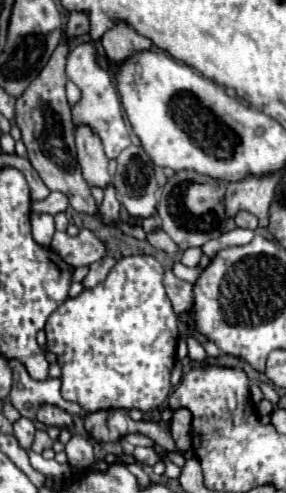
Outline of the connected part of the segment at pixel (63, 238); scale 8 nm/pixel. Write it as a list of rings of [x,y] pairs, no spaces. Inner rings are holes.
[[[80,230],[78,236],[68,236],[66,232],[56,232],[52,240],[52,250],[64,258],[72,268],[90,266],[106,254],[104,242],[100,242],[90,230]]]

